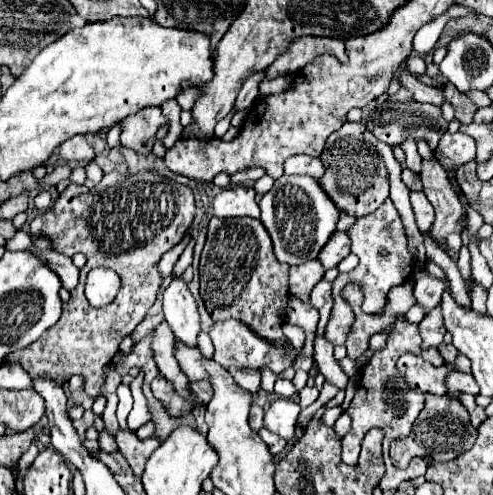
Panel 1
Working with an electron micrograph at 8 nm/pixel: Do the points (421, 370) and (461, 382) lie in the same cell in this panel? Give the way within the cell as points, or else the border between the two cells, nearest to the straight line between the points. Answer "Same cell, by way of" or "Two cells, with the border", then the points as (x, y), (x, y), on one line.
Two cells, with the border (447, 393), (447, 388), (444, 384), (445, 375), (448, 372), (452, 372), (452, 370), (460, 370)

